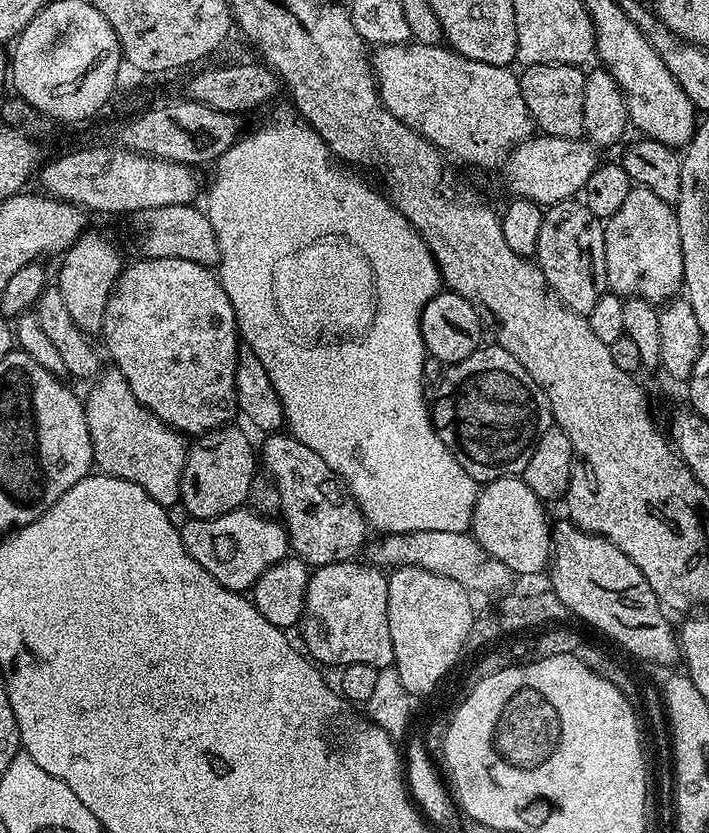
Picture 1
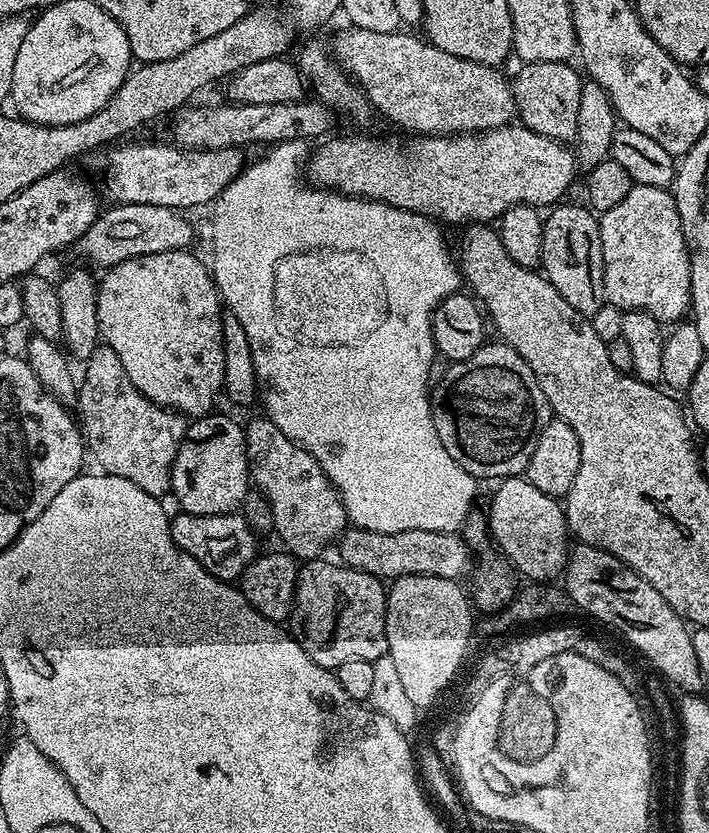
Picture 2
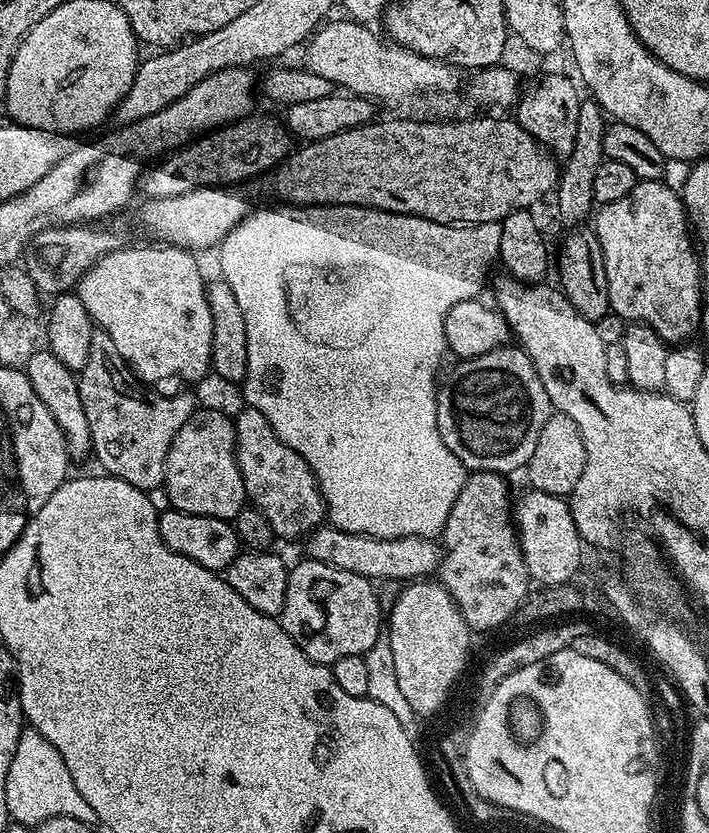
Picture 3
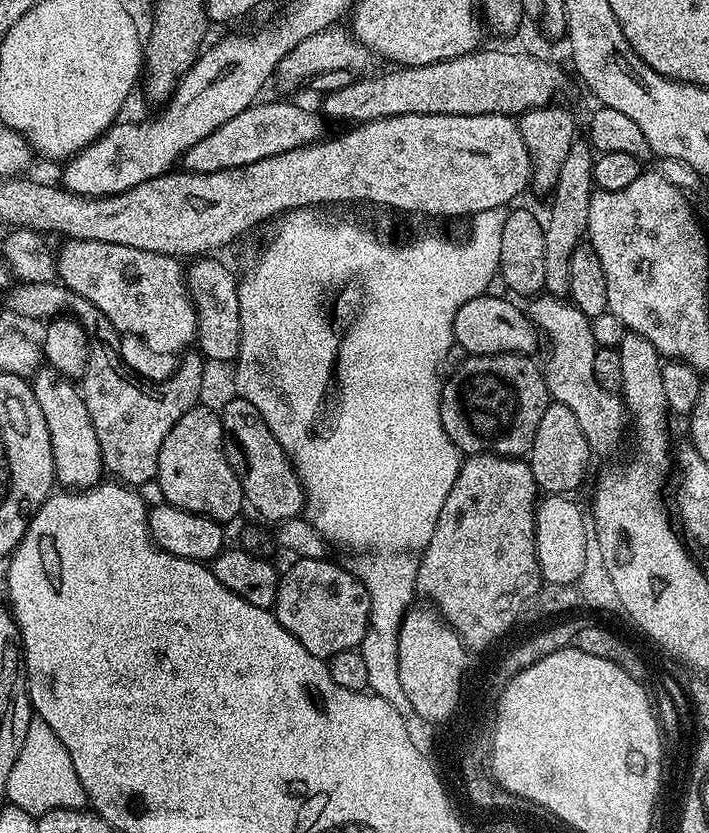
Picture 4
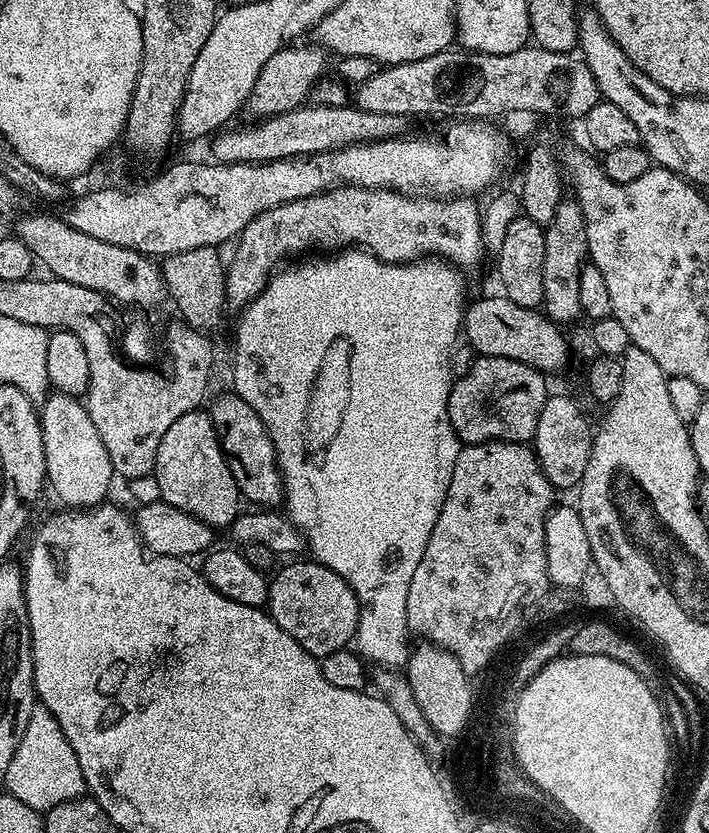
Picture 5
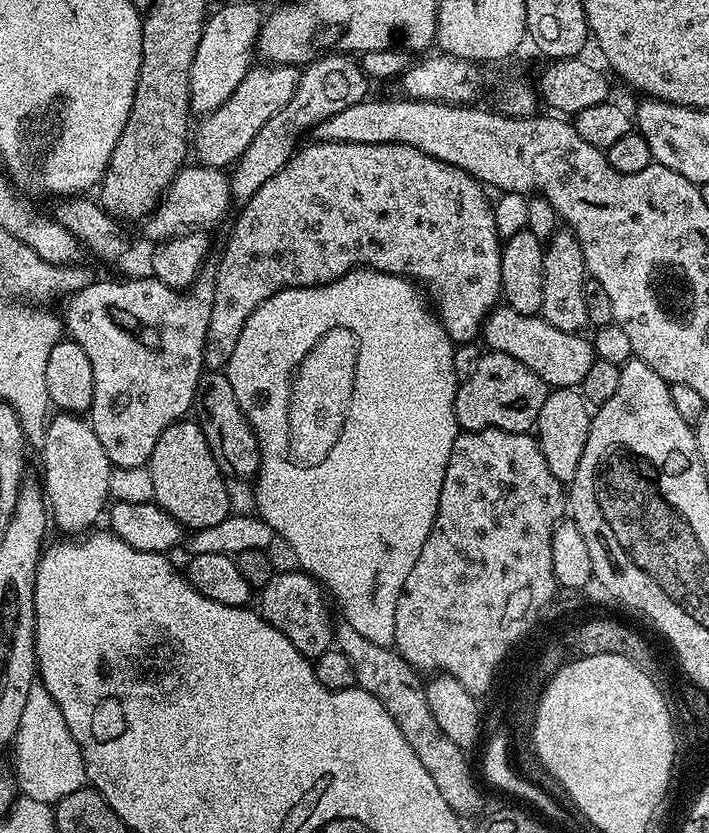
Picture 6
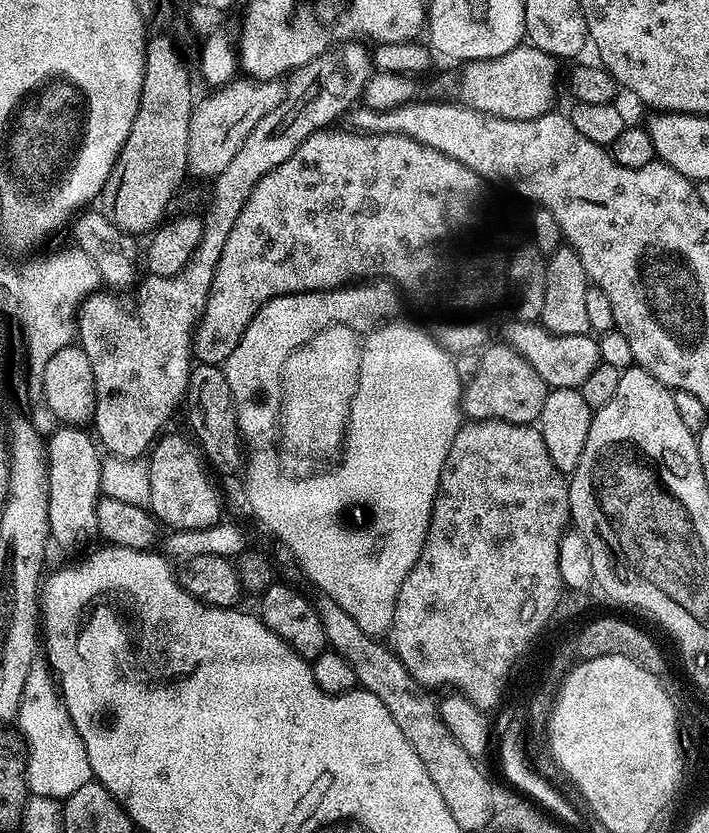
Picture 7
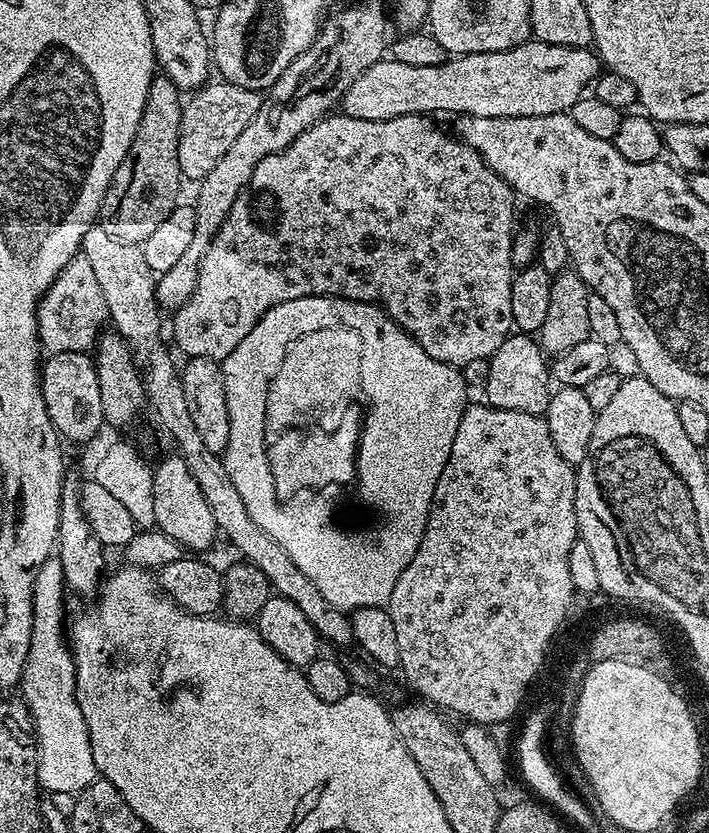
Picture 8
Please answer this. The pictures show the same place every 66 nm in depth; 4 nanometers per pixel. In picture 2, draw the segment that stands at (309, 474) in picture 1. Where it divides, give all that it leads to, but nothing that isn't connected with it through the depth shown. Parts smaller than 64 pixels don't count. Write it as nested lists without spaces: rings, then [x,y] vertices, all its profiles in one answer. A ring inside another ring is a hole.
[[[259,419],[250,421],[244,428],[248,475],[255,491],[270,502],[275,535],[280,535],[283,551],[295,556],[297,561],[307,562],[323,557],[324,551],[335,545],[348,524],[340,494],[309,452],[286,438],[272,420]]]

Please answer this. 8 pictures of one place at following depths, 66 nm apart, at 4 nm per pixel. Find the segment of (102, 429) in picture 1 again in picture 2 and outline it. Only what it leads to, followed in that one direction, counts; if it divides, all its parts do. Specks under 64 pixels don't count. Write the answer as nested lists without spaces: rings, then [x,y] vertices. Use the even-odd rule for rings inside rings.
[[[97,355],[87,361],[88,368],[82,372],[82,379],[78,384],[78,420],[82,425],[84,442],[87,451],[96,459],[96,464],[101,473],[126,478],[126,482],[134,482],[138,490],[146,490],[146,494],[159,498],[172,491],[172,463],[180,449],[180,443],[186,438],[189,421],[181,413],[173,412],[170,408],[164,408],[160,404],[150,402],[126,378],[126,370],[114,366],[111,355]]]

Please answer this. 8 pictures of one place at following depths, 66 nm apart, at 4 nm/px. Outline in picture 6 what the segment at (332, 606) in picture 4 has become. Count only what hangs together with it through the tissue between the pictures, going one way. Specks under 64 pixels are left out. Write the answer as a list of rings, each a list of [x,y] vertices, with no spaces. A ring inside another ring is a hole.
[[[303,570],[296,572],[277,571],[266,582],[264,587],[259,589],[260,605],[258,611],[274,630],[286,634],[290,642],[303,656],[315,658],[321,656],[326,649],[333,647],[334,644],[334,619],[328,613],[328,608],[324,605],[326,592],[322,587],[321,581],[308,575]]]

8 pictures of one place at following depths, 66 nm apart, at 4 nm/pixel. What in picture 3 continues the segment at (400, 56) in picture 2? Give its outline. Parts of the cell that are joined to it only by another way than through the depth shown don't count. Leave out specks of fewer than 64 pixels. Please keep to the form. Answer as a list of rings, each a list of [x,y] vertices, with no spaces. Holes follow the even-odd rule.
[[[351,18],[343,19],[329,19],[312,33],[303,49],[305,50],[304,61],[302,61],[304,68],[321,75],[322,78],[328,78],[335,86],[347,90],[353,96],[365,96],[373,102],[381,100],[392,111],[389,113],[405,120],[435,120],[447,117],[451,113],[448,111],[456,104],[456,91],[460,88],[461,76],[453,65],[418,54],[396,43],[395,40],[385,38],[379,31],[371,32],[373,29],[369,25],[360,24]]]

